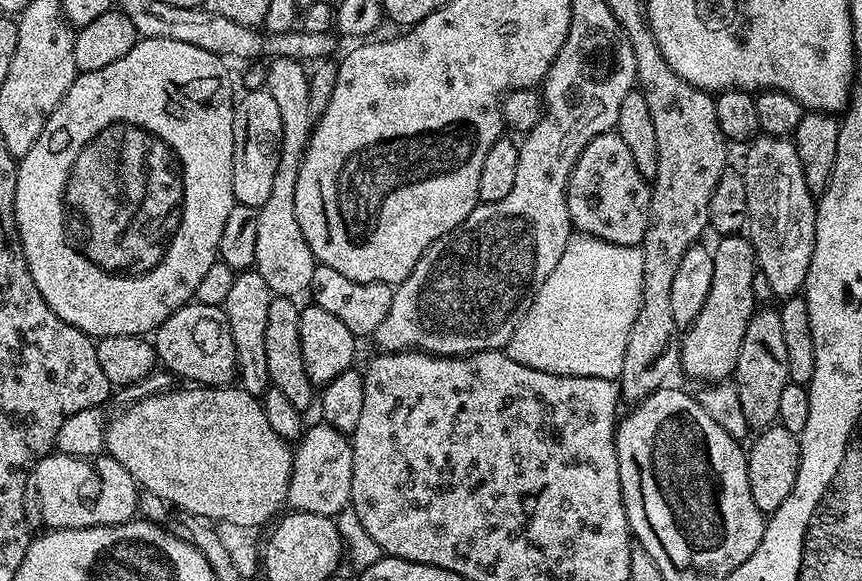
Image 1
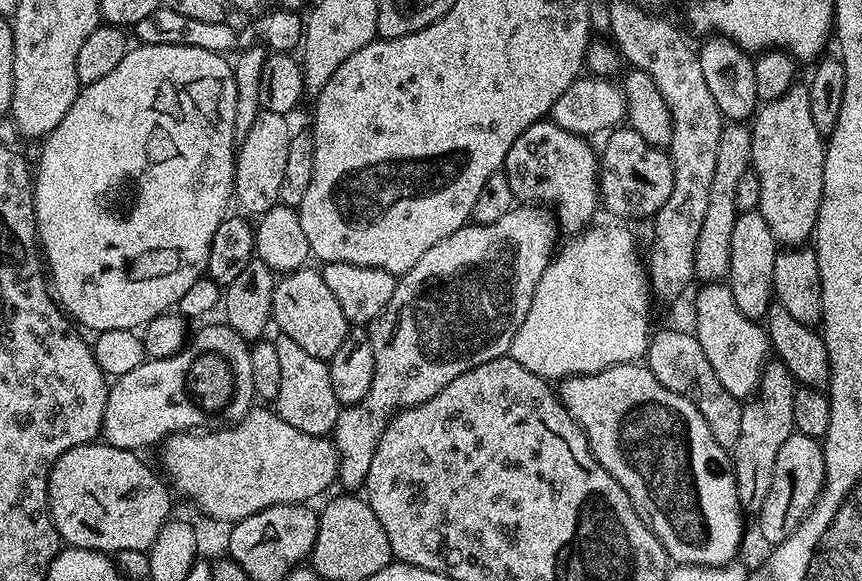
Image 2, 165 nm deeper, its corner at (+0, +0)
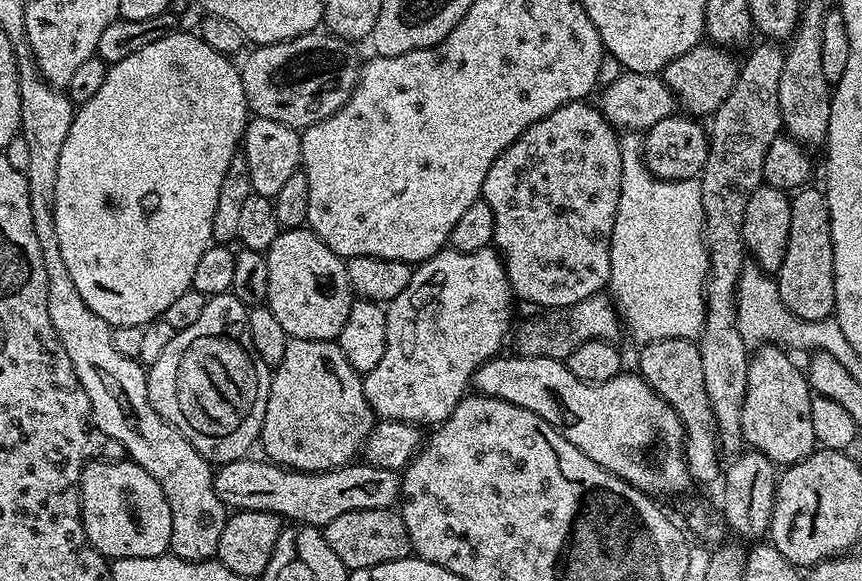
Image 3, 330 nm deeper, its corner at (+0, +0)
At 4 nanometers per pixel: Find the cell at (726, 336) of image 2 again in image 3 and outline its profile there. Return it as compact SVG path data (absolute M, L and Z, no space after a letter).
M765 344L751 353L746 374L746 394L742 402L740 418L745 445L770 458L777 466L796 464L811 452L816 451L818 447L814 438L814 421L810 418L810 406L814 393L808 386L807 375L801 369L800 372L796 369L795 362L787 354L789 355L783 347L775 344Z

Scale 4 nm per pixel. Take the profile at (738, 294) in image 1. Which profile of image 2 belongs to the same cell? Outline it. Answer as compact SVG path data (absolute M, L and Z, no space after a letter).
M760 211L739 213L734 222L734 234L730 234L730 266L726 283L738 310L742 310L746 318L763 321L767 317L768 308L774 303L772 283L777 255L778 245Z

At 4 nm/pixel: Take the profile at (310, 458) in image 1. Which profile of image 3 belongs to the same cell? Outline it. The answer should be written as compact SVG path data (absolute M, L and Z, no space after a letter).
M491 247L477 252L441 250L423 264L415 265L410 286L386 308L386 354L363 377L364 394L373 413L380 420L401 420L417 426L443 424L469 391L473 374L503 349L500 347L504 335L508 327L509 332L513 327L512 300L512 283L508 281L503 259Z

